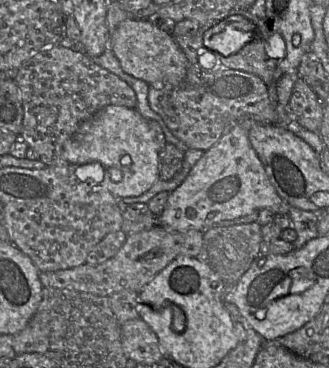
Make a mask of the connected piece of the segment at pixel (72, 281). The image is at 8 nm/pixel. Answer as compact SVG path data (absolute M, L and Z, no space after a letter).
M156 224L149 230L127 235L127 240L118 253L98 266L83 264L65 270L39 272L39 280L43 287L75 290L101 297L109 297L123 290L132 290L139 294L178 256L196 258L203 247L203 234L204 232L198 230L171 231Z

